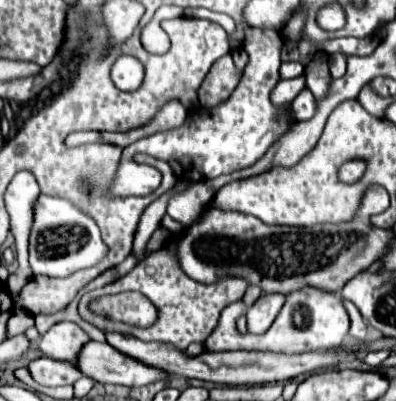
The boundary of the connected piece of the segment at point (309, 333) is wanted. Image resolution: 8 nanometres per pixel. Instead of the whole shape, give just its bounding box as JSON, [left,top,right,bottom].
[205,288,349,354]

